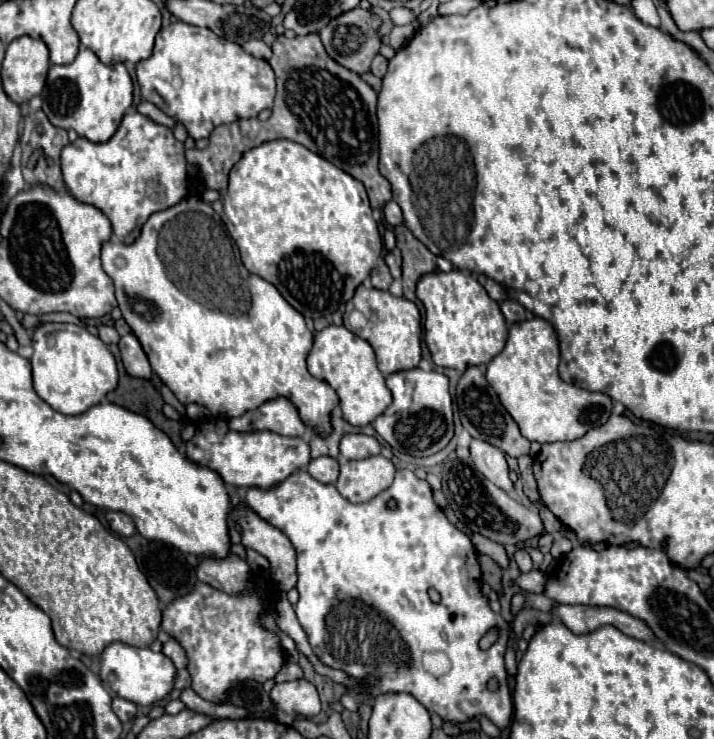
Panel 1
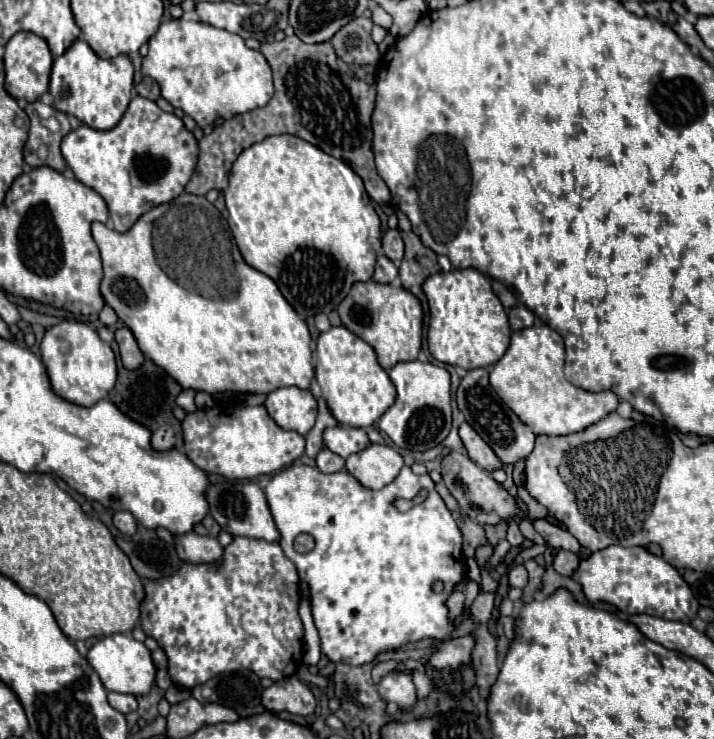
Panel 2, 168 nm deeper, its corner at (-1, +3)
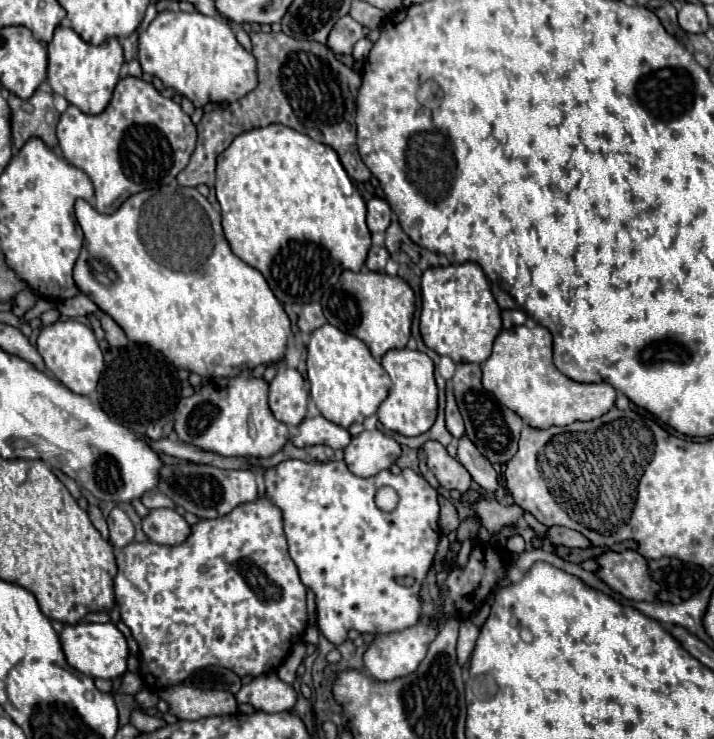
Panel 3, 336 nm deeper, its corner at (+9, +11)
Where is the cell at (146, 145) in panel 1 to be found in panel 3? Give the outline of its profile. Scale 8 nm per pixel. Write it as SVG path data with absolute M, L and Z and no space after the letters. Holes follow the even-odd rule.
M124 76L118 80L110 104L100 114L90 116L70 104L66 112L60 114L56 134L64 158L90 176L96 192L94 206L102 214L116 212L118 206L136 192L170 184L186 168L196 146L196 126L182 106L176 100L162 96L150 82L136 76Z

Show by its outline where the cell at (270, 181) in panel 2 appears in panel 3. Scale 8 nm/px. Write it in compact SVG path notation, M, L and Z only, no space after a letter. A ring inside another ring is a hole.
M270 124L266 128L256 128L256 130L250 130L250 132L244 132L240 136L234 138L234 142L220 154L216 162L216 182L214 185L216 196L218 196L218 202L220 202L220 208L222 208L222 227L228 242L230 242L230 248L232 252L242 258L246 264L250 264L252 268L256 268L268 282L270 290L276 294L276 298L282 302L282 304L308 304L308 302L320 302L324 290L328 290L332 284L336 284L336 280L340 278L340 274L344 270L354 270L358 272L364 262L366 262L368 248L372 244L372 234L368 229L366 223L367 206L362 200L362 196L358 194L358 190L354 188L354 184L350 182L346 170L342 168L338 154L322 144L322 142L316 142L312 140L310 136L306 134L300 134L288 126L282 126L282 124Z

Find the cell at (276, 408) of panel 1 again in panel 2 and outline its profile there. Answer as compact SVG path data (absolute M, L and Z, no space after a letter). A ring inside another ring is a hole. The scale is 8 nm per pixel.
M278 388L266 396L264 402L270 418L282 430L294 430L306 434L316 422L316 400L308 390L300 388Z

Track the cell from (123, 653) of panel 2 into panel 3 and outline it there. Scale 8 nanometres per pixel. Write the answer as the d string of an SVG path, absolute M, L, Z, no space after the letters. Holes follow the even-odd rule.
M90 622L64 624L64 630L60 634L60 644L66 656L66 662L82 674L88 674L92 678L118 678L126 672L128 644L122 632L112 622L108 624L90 624Z

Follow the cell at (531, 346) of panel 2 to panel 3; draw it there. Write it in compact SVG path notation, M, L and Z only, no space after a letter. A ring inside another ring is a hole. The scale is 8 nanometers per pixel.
M516 326L502 330L482 368L482 384L504 406L512 408L532 428L568 426L576 420L600 418L614 406L616 390L608 382L580 384L564 376L552 362L552 336L548 328Z

